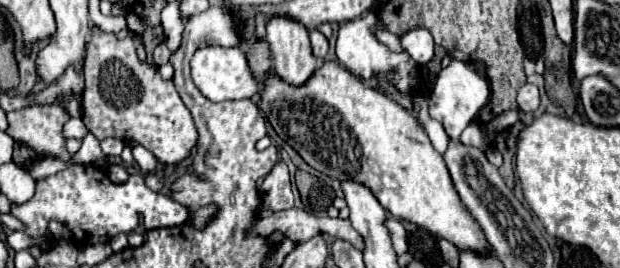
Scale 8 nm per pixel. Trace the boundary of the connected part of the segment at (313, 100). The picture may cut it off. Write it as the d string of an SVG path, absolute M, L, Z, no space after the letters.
M239 20L237 34L251 74L261 84L259 108L273 130L311 168L339 182L355 180L367 186L391 216L447 238L457 248L485 250L489 246L479 224L459 200L443 156L431 146L425 130L405 108L383 92L367 88L337 62L323 62L301 86L281 80L273 70L267 38L247 38L245 26Z

